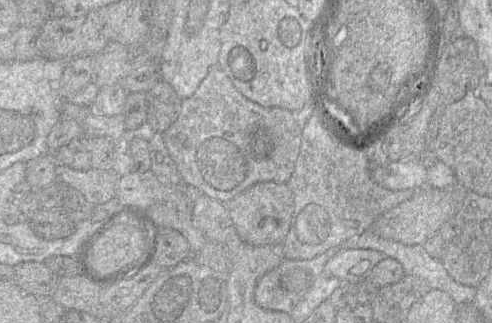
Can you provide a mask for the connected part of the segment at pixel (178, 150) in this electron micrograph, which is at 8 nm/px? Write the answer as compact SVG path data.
M213 66L194 94L183 99L177 119L162 135L183 183L226 204L256 183L286 183L294 171L301 132L302 128L297 125L292 111L281 107L263 107L247 99L219 66Z

